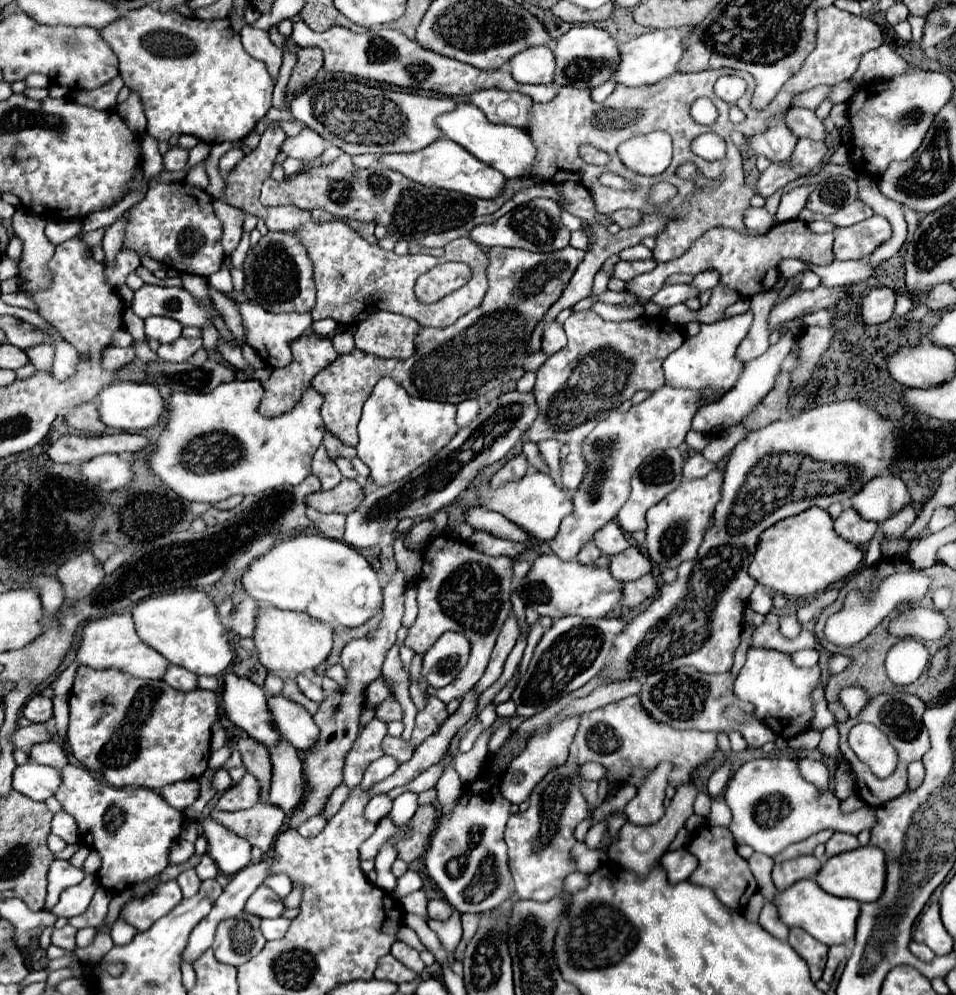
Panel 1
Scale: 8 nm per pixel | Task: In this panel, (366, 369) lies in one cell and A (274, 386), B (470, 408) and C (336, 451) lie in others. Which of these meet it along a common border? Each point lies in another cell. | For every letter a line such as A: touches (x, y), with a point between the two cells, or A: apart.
A: touches (323, 368)
B: touches (467, 399)
C: touches (339, 439)

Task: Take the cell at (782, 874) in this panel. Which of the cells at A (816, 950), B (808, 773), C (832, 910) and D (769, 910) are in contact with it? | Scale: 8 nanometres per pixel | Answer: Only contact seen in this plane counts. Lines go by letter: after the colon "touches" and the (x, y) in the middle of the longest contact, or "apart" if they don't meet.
A: apart
B: apart
C: touches (794, 882)
D: apart

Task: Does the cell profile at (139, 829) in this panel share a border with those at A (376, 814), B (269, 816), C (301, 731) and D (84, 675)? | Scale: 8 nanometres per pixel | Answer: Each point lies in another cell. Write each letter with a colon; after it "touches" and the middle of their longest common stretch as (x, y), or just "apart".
A: apart
B: apart
C: apart
D: touches (112, 784)

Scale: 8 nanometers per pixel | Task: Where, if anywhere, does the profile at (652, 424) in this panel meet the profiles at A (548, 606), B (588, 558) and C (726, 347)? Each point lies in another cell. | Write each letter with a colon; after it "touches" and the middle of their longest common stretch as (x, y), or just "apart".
A: touches (560, 558)
B: touches (581, 548)
C: touches (695, 388)

